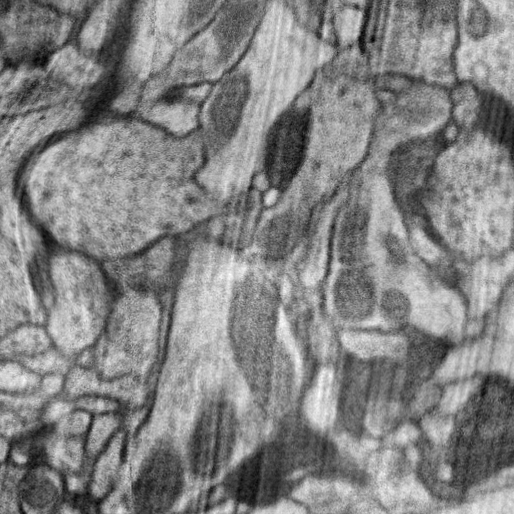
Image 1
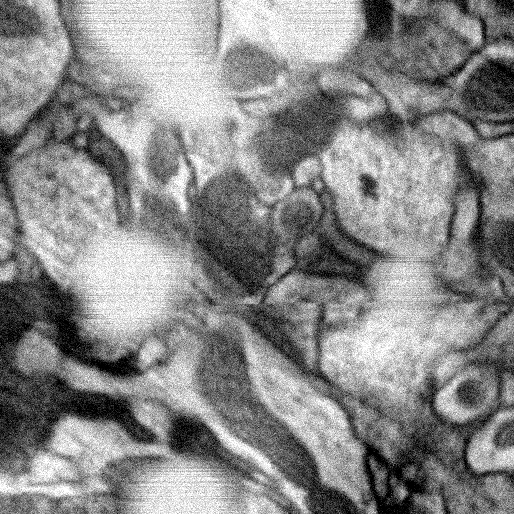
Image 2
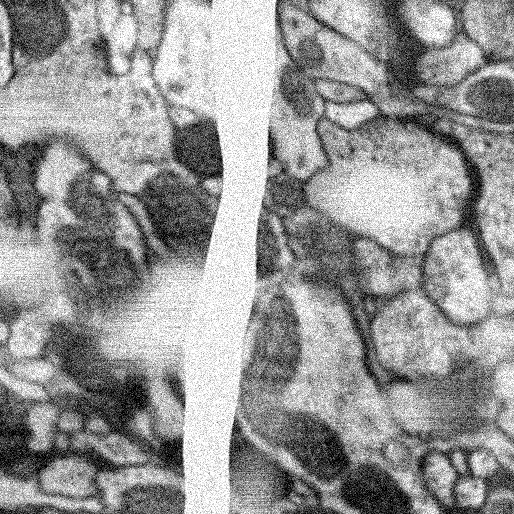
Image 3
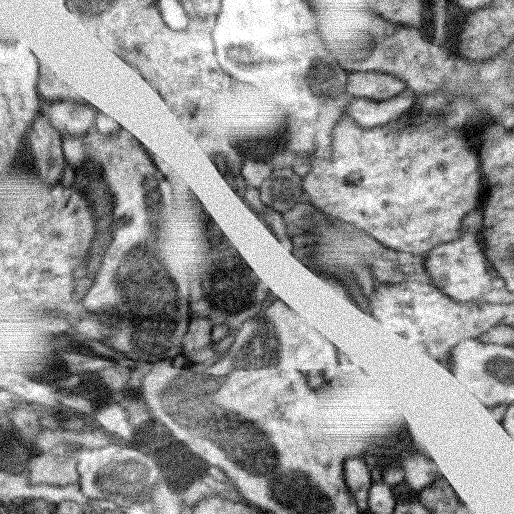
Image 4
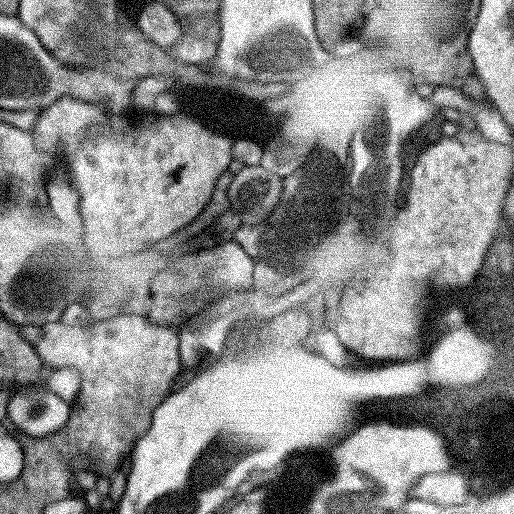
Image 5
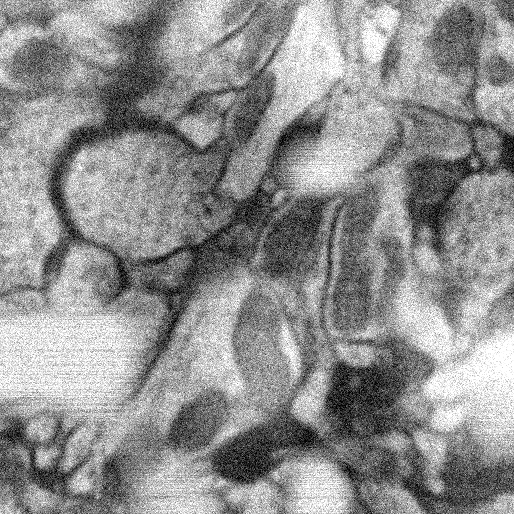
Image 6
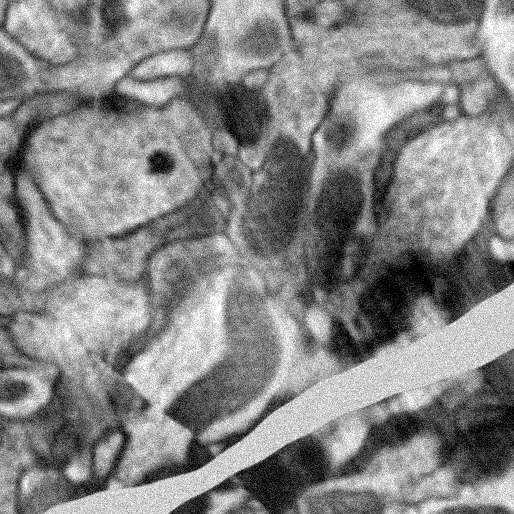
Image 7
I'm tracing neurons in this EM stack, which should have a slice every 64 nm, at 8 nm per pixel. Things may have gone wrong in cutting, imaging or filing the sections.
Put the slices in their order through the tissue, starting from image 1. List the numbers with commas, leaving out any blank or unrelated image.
1, 6, 3, 4, 7, 2, 5

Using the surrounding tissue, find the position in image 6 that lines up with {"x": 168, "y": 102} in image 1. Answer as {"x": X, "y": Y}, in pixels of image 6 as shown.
{"x": 194, "y": 110}

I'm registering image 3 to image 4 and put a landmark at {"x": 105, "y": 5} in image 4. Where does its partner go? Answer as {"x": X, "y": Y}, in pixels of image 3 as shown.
{"x": 49, "y": 51}

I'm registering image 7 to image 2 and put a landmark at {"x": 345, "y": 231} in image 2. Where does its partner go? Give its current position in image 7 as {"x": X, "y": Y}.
{"x": 186, "y": 201}

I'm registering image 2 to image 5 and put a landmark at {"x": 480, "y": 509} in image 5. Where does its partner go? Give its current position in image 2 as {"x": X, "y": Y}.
{"x": 13, "y": 488}

